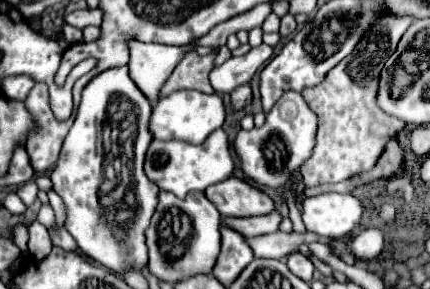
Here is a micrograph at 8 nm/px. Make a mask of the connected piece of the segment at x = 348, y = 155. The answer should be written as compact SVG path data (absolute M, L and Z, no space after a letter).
M389 17L377 21L377 25L363 37L355 51L327 73L321 85L303 91L305 101L319 117L317 143L309 161L301 165L305 187L341 183L359 173L365 173L367 169L373 169L373 165L377 165L381 153L385 151L385 141L393 139L399 131L405 129L405 123L401 119L387 115L377 105L377 89L385 59L393 55L401 35L411 23L413 17Z

